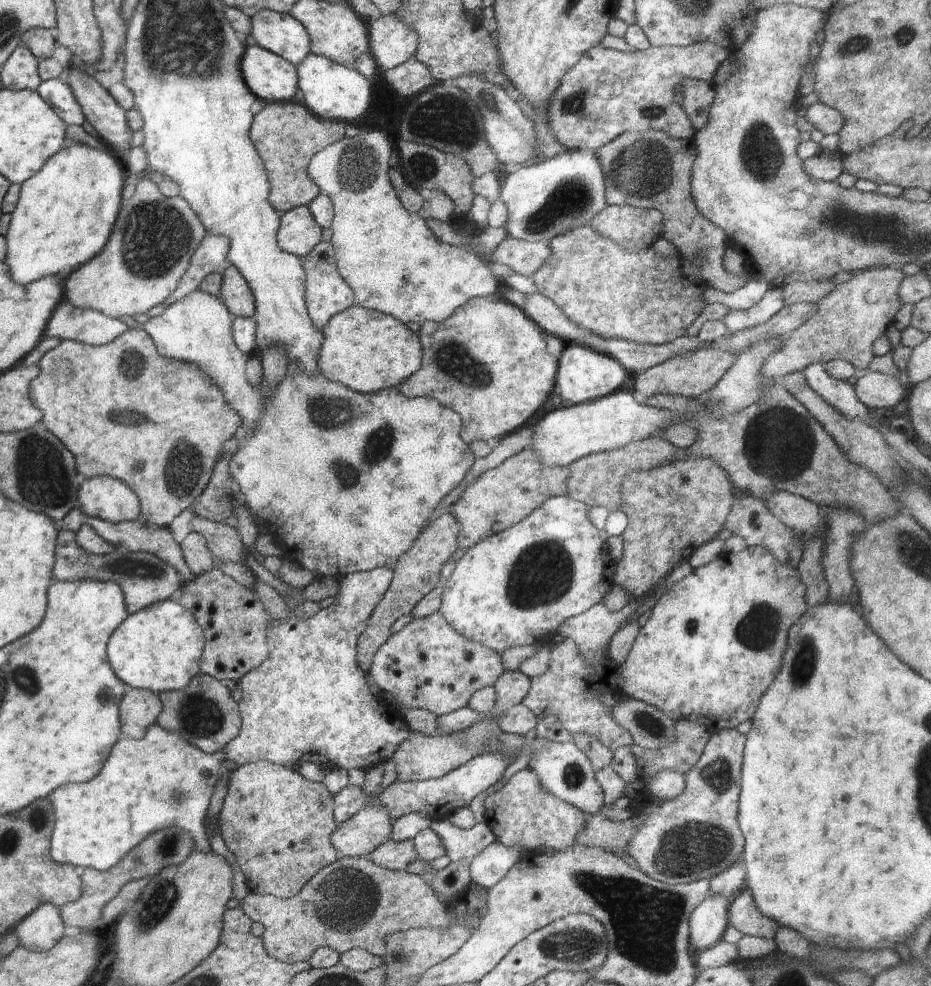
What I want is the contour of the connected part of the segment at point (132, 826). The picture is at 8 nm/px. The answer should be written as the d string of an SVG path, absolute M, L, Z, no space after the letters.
M158 722L150 727L143 739L123 736L116 744L116 752L112 752L112 760L108 760L108 768L104 768L96 780L66 784L64 788L56 788L52 796L47 796L56 806L55 828L51 836L52 861L74 865L80 870L85 867L110 870L153 832L170 827L189 832L195 839L198 851L212 851L205 833L205 817L216 781L226 763L223 750L209 755L184 740L176 731L162 728Z

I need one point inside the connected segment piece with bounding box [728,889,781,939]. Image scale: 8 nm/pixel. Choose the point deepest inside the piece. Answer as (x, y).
(743, 914)

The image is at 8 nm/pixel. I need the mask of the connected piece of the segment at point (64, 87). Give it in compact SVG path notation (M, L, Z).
M65 78L45 80L35 91L55 109L68 127L82 125L84 113Z

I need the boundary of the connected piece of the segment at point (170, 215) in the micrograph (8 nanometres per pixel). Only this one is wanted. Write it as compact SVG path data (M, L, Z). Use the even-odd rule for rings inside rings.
M146 175L144 180L136 184L136 189L126 199L118 216L120 224L116 224L116 234L111 235L107 246L83 264L78 270L71 272L64 283L66 300L75 307L96 309L109 317L136 316L148 312L165 300L176 290L180 279L188 268L193 252L205 237L206 230L199 216L192 212L190 205L183 198L165 197L156 183Z

